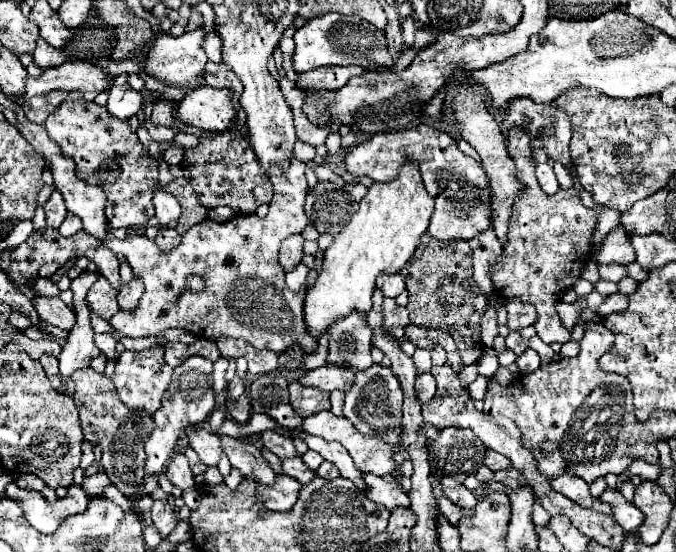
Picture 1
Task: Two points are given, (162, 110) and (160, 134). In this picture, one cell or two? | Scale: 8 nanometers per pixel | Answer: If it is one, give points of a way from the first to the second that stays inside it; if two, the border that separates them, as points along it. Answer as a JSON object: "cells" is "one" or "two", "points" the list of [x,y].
{"cells":"two","points":[[150,119],[153,125],[174,128]]}

